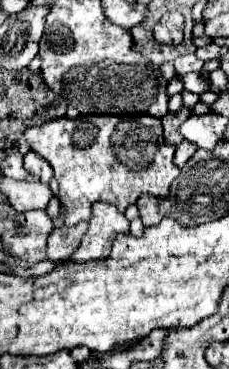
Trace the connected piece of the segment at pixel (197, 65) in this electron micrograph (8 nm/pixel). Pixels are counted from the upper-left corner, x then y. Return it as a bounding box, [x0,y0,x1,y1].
[174,55,202,75]

